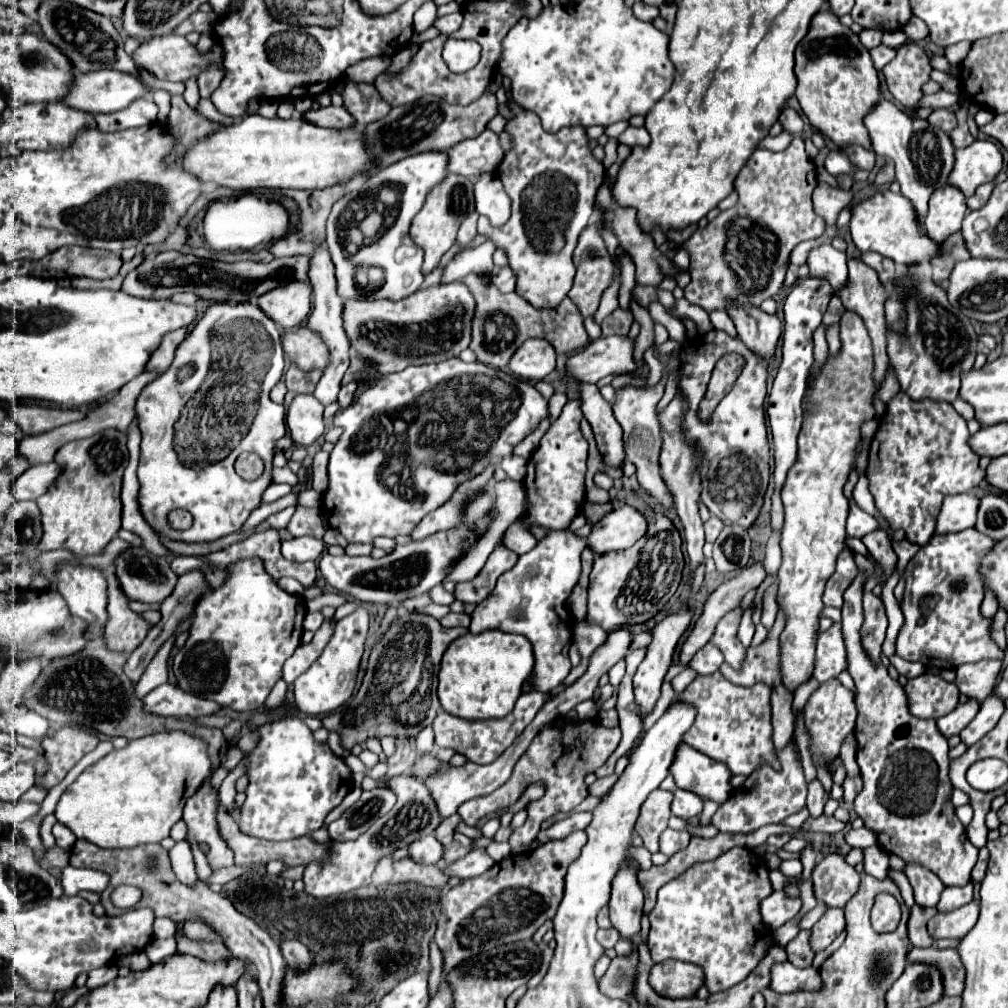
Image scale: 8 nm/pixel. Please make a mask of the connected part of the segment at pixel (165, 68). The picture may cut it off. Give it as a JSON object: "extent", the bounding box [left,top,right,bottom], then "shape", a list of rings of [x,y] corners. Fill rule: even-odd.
{"extent":[134,34,224,82],"shape":[[[168,34],[168,36],[160,36],[160,38],[150,38],[146,42],[140,44],[140,48],[134,54],[134,60],[138,66],[154,72],[160,80],[172,80],[172,82],[186,82],[188,78],[198,76],[200,72],[208,70],[212,64],[218,66],[222,72],[224,70],[224,54],[222,54],[222,46],[214,44],[206,54],[200,54],[200,50],[190,44],[184,36],[178,34]]]}

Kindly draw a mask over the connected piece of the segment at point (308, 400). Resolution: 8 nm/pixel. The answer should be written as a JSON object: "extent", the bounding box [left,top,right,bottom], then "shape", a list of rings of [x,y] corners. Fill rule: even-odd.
{"extent":[286,394,324,446],"shape":[[[312,394],[294,398],[286,412],[286,426],[296,446],[310,446],[324,434],[324,406]]]}

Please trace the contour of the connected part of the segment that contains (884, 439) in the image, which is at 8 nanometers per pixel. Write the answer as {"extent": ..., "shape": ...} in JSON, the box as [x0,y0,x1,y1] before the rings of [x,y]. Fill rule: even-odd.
{"extent":[866,392,986,546],"shape":[[[904,392],[894,396],[894,400],[888,404],[880,428],[870,444],[866,478],[870,480],[870,494],[874,496],[874,504],[880,510],[882,518],[892,530],[904,530],[908,542],[920,546],[928,544],[934,534],[936,516],[940,512],[944,496],[968,492],[986,478],[986,472],[978,466],[980,456],[970,450],[968,440],[970,434],[966,428],[966,420],[952,408],[952,404],[932,400],[912,402]]]}

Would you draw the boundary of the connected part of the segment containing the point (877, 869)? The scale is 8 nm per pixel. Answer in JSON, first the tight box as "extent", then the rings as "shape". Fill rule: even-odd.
{"extent":[864,846,888,878],"shape":[[[878,846],[872,848],[864,848],[864,872],[872,874],[876,878],[886,878],[886,870],[888,870],[888,854],[882,854],[878,850]]]}

